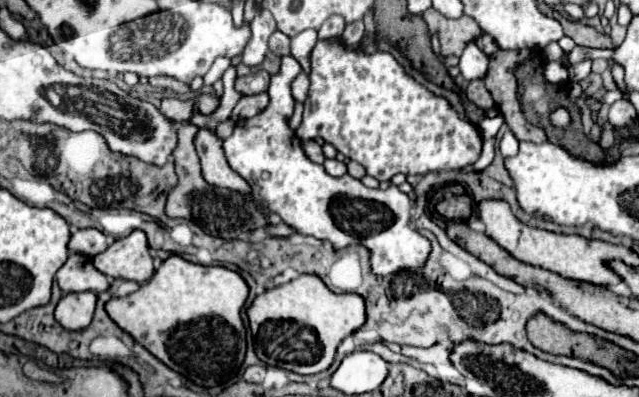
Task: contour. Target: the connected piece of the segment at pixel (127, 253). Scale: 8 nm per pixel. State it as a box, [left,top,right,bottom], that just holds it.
[94,231,154,285]

